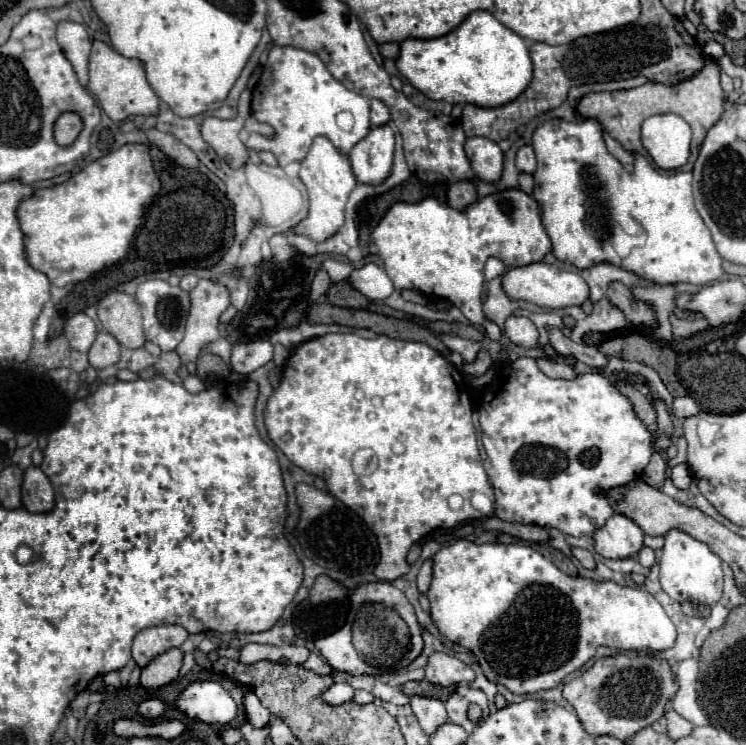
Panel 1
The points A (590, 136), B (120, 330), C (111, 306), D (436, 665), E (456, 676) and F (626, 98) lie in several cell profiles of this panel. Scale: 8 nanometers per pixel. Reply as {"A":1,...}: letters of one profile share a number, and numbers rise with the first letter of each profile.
{"A":1,"B":2,"C":2,"D":3,"E":3,"F":4}

